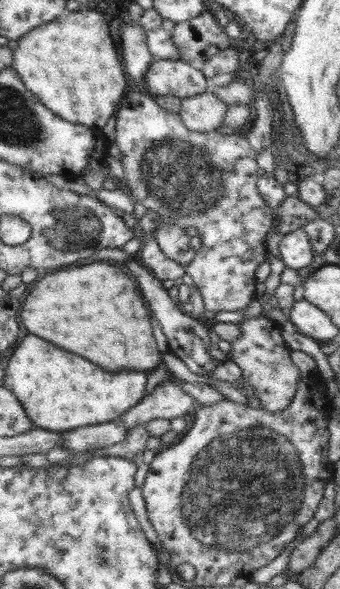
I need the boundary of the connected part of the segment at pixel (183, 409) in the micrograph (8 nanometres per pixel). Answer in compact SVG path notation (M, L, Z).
M166 379L154 391L146 394L137 406L118 416L127 429L137 424L146 424L155 418L173 419L184 417L195 410L195 399L188 395L179 384Z

